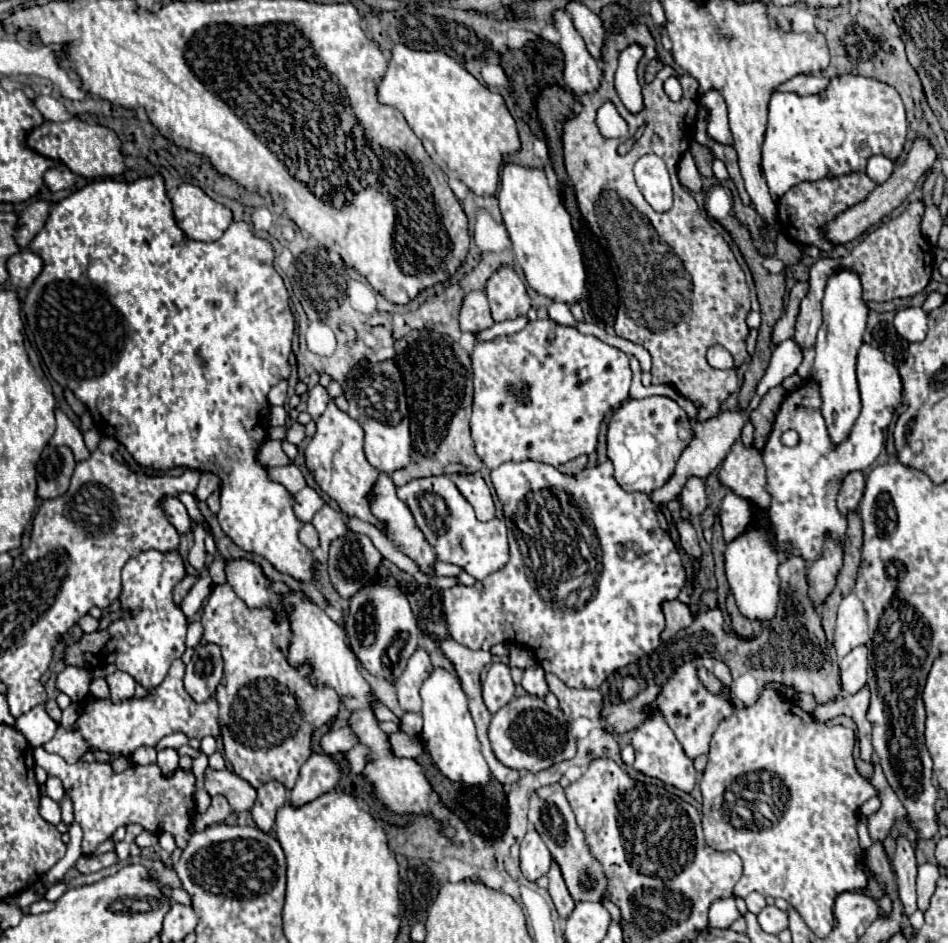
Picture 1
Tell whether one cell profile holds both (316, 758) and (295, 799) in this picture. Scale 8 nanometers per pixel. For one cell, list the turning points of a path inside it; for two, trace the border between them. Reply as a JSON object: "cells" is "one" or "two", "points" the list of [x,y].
{"cells":"one","points":[[306,779]]}

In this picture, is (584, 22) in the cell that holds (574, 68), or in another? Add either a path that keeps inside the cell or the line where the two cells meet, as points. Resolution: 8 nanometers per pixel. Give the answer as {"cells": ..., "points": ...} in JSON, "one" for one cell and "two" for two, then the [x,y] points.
{"cells":"two","points":[[566,10],[573,20],[575,29],[585,40],[589,53],[601,65]]}

